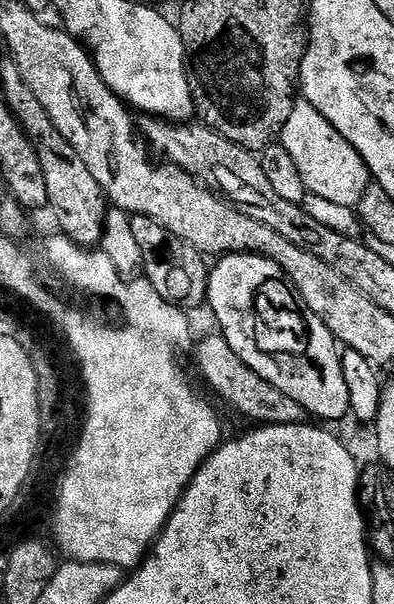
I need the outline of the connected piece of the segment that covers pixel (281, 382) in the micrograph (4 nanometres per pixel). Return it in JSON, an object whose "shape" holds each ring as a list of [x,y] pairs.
{"shape":[[[228,253],[217,258],[210,269],[210,282],[208,283],[206,300],[212,311],[215,312],[222,337],[228,339],[228,347],[232,347],[232,351],[236,351],[236,355],[240,355],[240,359],[244,359],[244,363],[248,363],[248,367],[252,367],[252,371],[256,371],[256,375],[260,375],[260,379],[268,379],[268,383],[272,383],[272,387],[284,391],[284,395],[288,395],[288,399],[296,399],[296,403],[300,403],[300,407],[304,407],[307,414],[319,422],[330,423],[326,421],[338,421],[342,416],[347,416],[350,413],[348,386],[344,383],[339,342],[334,340],[332,331],[328,331],[328,327],[324,327],[321,319],[302,302],[290,278],[286,276],[286,273],[279,265],[272,263],[272,259],[261,257],[258,253]]]}

